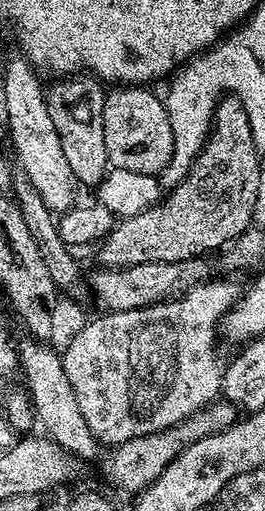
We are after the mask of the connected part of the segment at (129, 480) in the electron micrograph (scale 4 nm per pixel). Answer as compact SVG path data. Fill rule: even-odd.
M214 401L208 407L204 407L199 413L191 418L185 419L179 425L175 425L166 431L151 433L147 437L135 437L126 443L118 443L112 448L113 455L105 460L102 458L101 471L121 491L133 491L140 493L146 487L151 486L158 479L163 471L167 469L175 457L184 451L186 447L207 437L214 435L217 431L225 431L233 423L238 422L239 411L228 401Z

